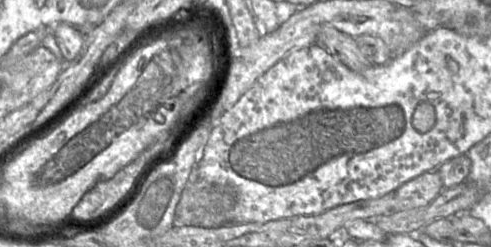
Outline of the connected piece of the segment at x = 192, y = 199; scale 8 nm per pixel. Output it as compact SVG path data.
M197 166L184 187L175 210L174 226L218 227L233 222L237 191L229 184L215 184L197 175Z

